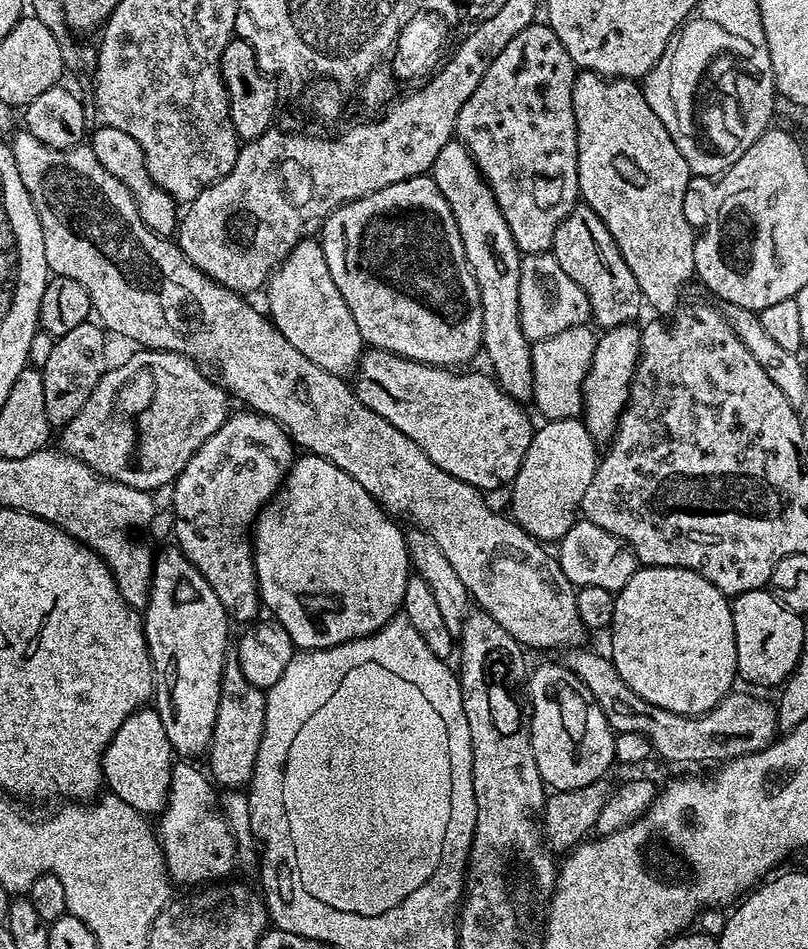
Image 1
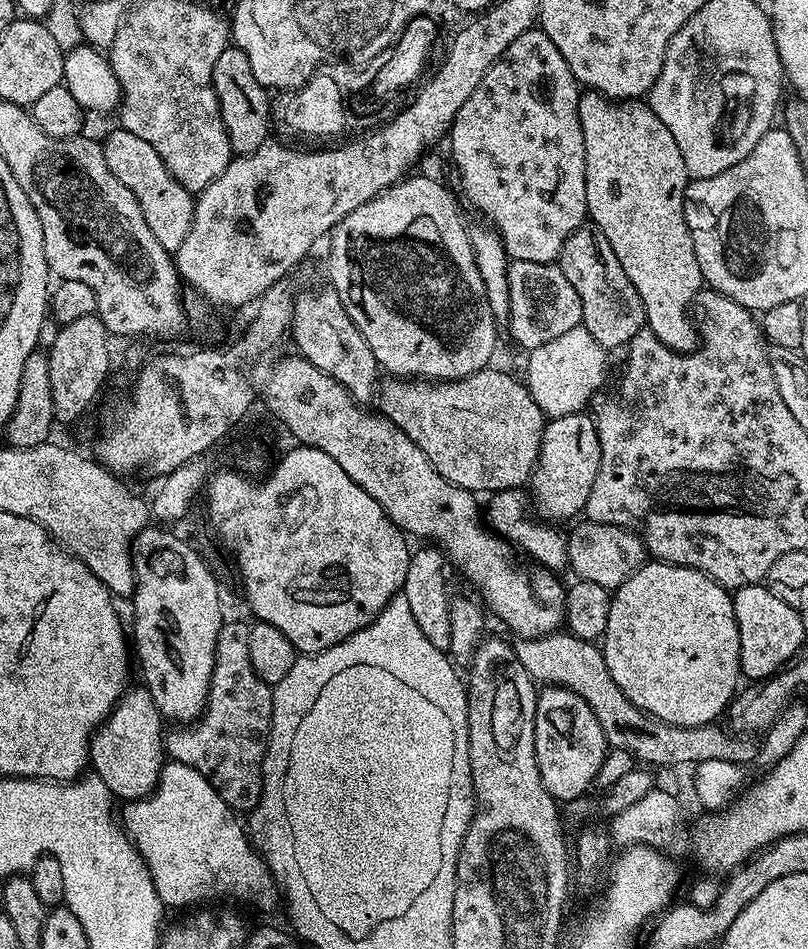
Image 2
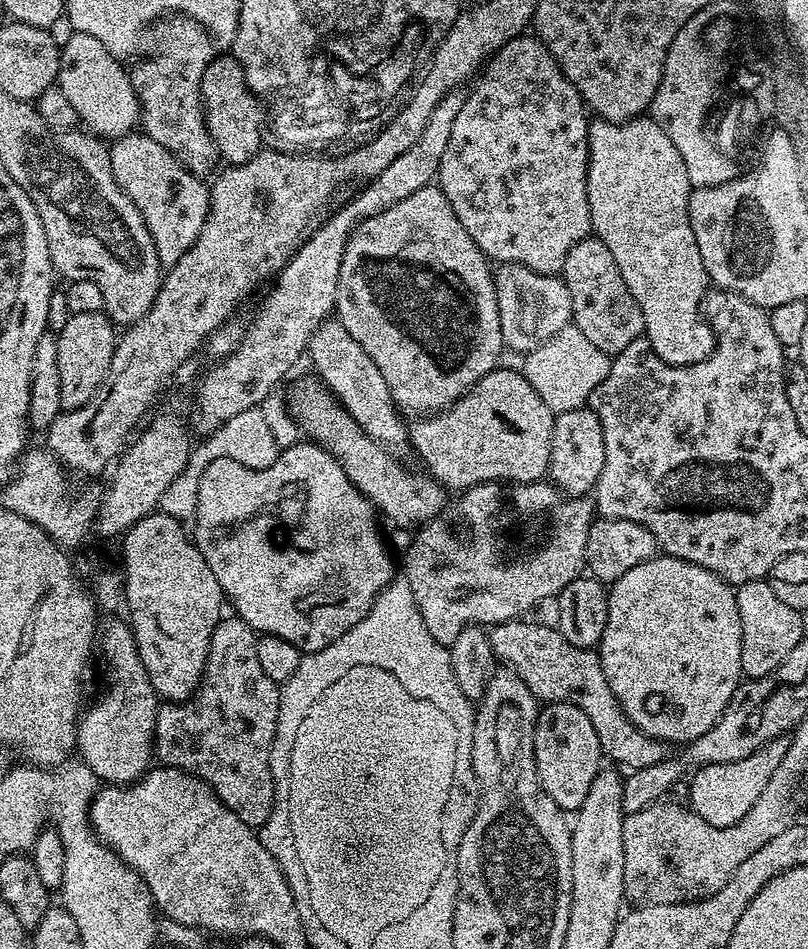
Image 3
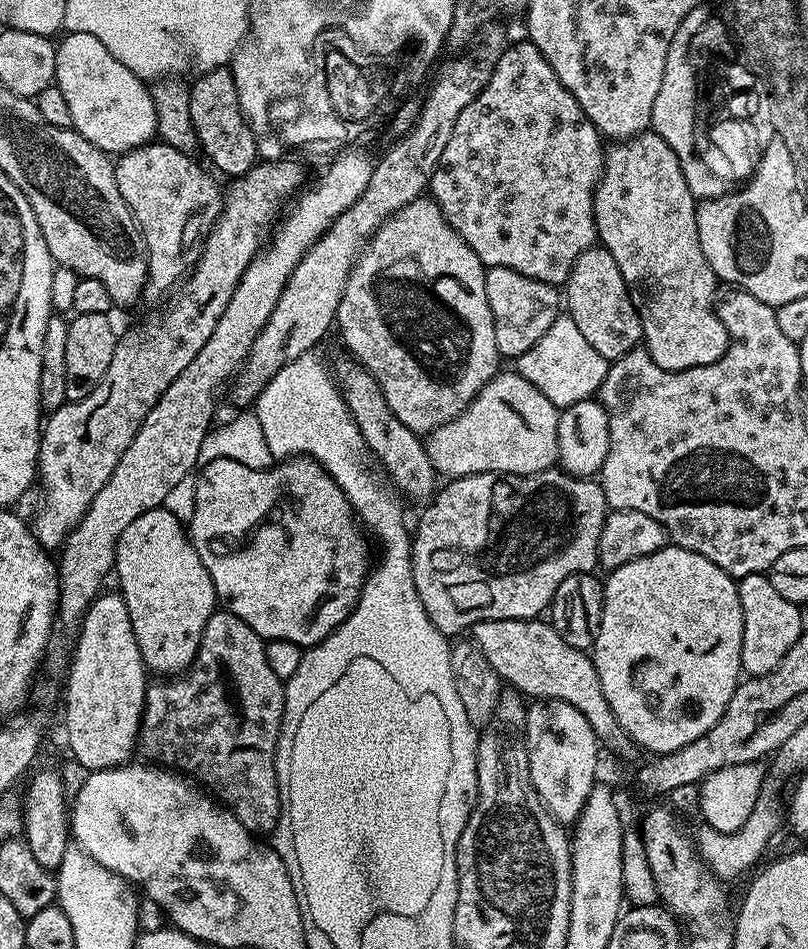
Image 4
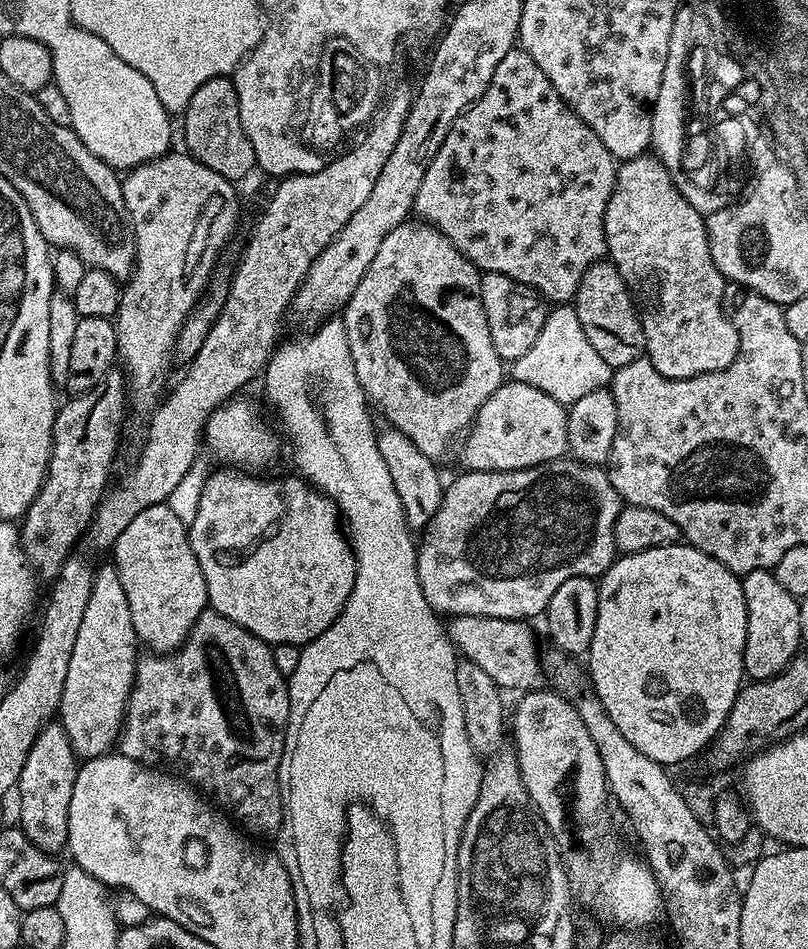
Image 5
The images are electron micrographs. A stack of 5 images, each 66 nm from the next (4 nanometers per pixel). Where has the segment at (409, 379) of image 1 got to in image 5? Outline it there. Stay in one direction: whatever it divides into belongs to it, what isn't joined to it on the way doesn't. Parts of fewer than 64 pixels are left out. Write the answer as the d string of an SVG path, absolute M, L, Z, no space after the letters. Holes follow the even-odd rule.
M509 379L480 407L463 443L460 460L469 472L522 470L558 460L568 452L568 408L534 386Z

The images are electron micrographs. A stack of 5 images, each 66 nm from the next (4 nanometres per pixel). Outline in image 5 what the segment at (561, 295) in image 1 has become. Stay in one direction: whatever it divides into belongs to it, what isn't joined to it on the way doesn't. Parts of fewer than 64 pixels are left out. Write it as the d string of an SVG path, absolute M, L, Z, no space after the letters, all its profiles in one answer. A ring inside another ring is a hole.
M485 272L480 277L480 285L482 310L486 310L486 326L490 326L490 338L494 342L494 350L505 362L522 358L522 354L526 354L526 350L534 346L534 338L542 334L542 326L550 311L549 301L530 286L506 278L506 274Z

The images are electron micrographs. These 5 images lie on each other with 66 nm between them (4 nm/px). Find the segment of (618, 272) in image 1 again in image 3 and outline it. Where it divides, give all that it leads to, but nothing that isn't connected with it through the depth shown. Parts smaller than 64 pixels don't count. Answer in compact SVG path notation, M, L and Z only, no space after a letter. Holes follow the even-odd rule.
M589 238L575 244L564 259L562 279L570 290L572 324L582 330L598 350L615 354L644 335L642 310L638 310L634 294L630 294L626 282L622 282L622 274L618 274L618 265L610 250L606 250L606 242Z

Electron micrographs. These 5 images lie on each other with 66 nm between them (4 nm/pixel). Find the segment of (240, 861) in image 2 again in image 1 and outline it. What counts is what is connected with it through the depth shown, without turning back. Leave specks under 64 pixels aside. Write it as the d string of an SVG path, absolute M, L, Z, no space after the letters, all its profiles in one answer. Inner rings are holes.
M176 762L172 765L168 804L158 816L158 839L164 850L164 864L169 877L177 885L204 886L231 877L228 875L232 868L234 872L237 867L238 857L236 839L232 836L228 821L217 811L217 789L213 781L192 764L195 763Z

